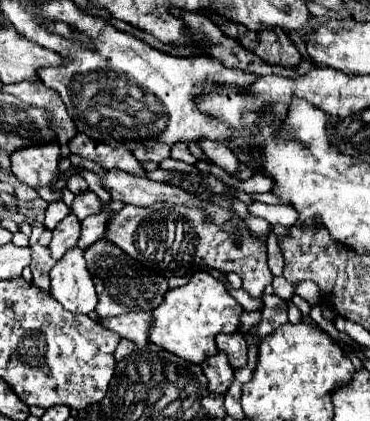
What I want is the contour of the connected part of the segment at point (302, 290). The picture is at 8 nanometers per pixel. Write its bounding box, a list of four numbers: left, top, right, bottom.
[296,281,320,305]

